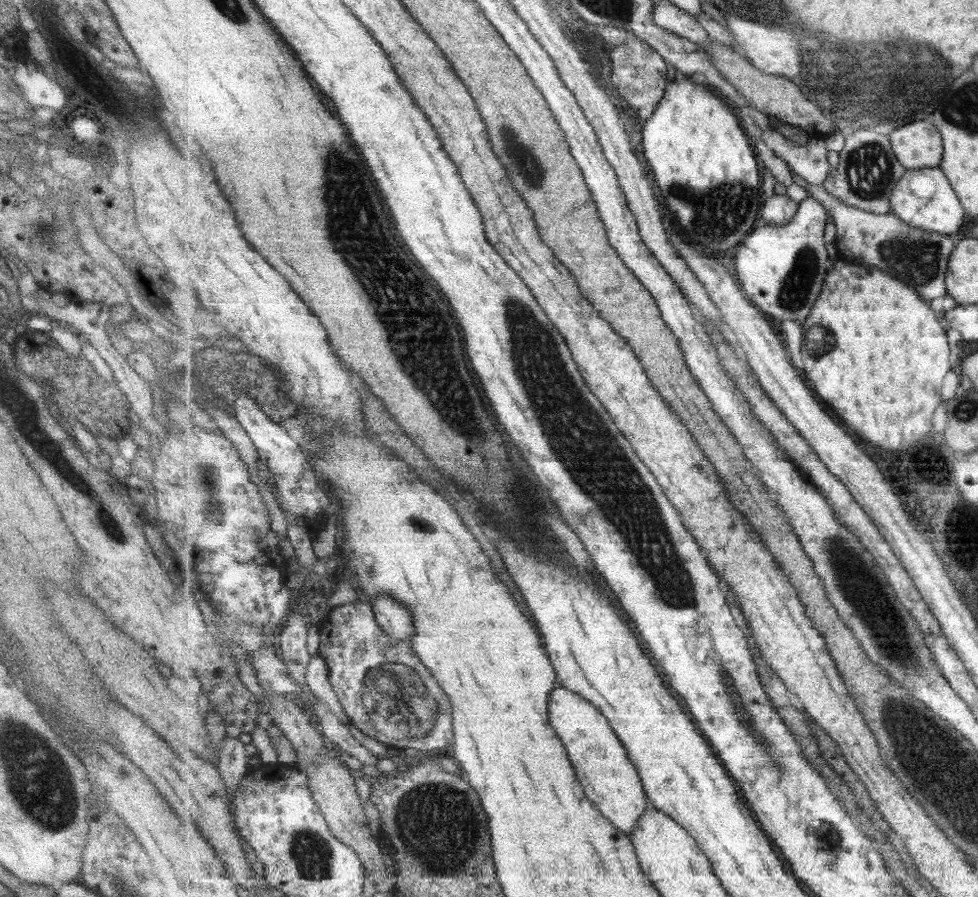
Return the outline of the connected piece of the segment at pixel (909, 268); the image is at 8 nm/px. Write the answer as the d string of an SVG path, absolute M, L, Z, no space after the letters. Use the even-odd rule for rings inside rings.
M809 185L806 192L807 196L817 197L831 215L842 260L880 268L887 275L910 285L928 302L948 293L947 273L956 248L953 236L915 229L892 213L877 215L863 211L833 196L824 186Z

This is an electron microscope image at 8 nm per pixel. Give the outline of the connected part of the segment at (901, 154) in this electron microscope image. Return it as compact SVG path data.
M934 122L903 124L890 135L899 162L908 170L939 167L944 157L944 140Z

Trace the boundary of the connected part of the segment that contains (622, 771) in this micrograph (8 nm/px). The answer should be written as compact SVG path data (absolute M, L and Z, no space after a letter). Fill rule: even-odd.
M561 685L550 694L551 724L565 745L571 762L575 764L579 780L583 780L583 788L587 788L587 796L603 816L631 836L651 804L646 786L634 762L630 760L628 750L614 732L610 721L590 701Z

